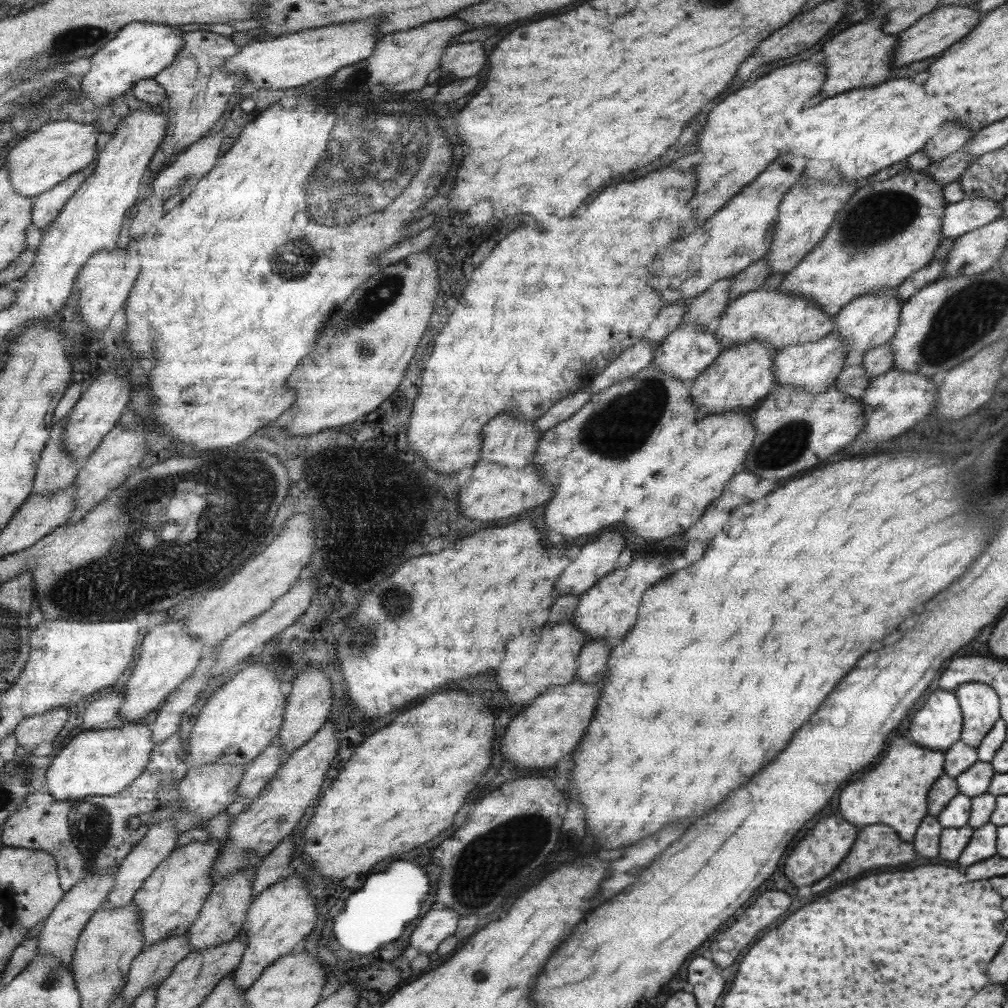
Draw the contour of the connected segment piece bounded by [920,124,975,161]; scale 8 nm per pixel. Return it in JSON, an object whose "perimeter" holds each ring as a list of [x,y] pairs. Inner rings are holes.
{"perimeter":[[[948,124],[948,128],[942,128],[920,151],[930,160],[942,160],[953,152],[964,150],[974,134],[975,131],[970,132],[958,124]]]}

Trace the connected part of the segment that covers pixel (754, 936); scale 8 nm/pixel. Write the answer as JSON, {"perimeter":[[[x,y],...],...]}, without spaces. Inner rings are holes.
{"perimeter":[[[764,892],[752,908],[746,910],[746,914],[736,920],[726,932],[720,932],[714,940],[712,940],[712,960],[716,960],[716,964],[720,964],[720,968],[728,968],[732,966],[736,960],[740,960],[740,956],[744,956],[744,952],[748,952],[748,948],[752,948],[752,944],[756,944],[756,940],[760,940],[760,936],[764,936],[764,932],[768,932],[768,928],[776,928],[776,924],[780,924],[780,920],[784,920],[784,916],[788,916],[788,912],[792,912],[792,904],[796,904],[796,900],[792,900],[792,896],[788,896],[788,892]]]}

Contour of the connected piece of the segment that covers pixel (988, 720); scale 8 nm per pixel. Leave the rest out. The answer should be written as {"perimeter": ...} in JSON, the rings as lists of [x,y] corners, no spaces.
{"perimeter":[[[981,681],[960,684],[954,691],[963,710],[963,736],[961,741],[978,748],[1002,717],[1000,698],[990,685]]]}

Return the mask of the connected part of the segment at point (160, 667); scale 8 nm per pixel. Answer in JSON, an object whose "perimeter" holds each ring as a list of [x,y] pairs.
{"perimeter":[[[174,620],[168,624],[156,626],[152,632],[148,632],[148,640],[142,640],[138,663],[129,675],[125,687],[125,702],[120,709],[122,718],[134,723],[146,718],[152,710],[159,710],[169,695],[186,678],[192,676],[206,651],[207,647],[200,640],[184,634],[182,626]]]}

